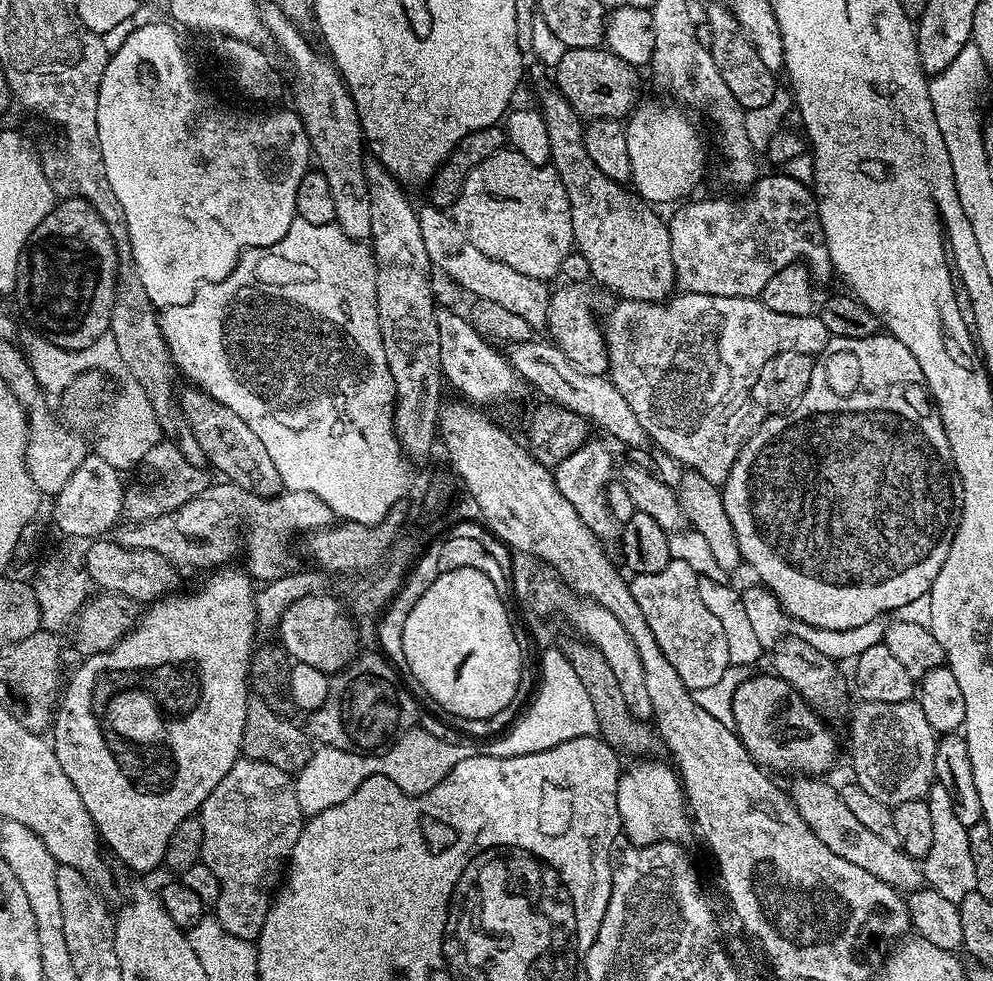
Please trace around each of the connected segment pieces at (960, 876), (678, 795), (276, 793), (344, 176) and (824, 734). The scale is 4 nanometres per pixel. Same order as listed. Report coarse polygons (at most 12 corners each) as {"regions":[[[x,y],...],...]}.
{"regions":[[[933,783],[925,883],[958,904],[975,891],[969,834]],[[632,762],[618,814],[633,845],[687,845],[694,821],[671,767]],[[236,760],[202,802],[214,918],[259,941],[306,819],[293,777]],[[279,7],[294,111],[330,182],[335,223],[370,237],[364,128],[340,72]],[[749,675],[734,731],[769,773],[820,778],[829,725],[781,676]]]}

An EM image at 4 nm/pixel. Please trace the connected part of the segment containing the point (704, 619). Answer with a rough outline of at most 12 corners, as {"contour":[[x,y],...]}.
{"contour":[[674,558],[631,594],[691,692],[731,665],[699,573]]}

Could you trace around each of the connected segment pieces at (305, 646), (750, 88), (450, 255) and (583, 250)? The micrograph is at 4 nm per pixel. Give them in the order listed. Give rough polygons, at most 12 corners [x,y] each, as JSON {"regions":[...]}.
{"regions":[[[321,590],[288,607],[278,640],[295,663],[339,674],[356,628]],[[727,3],[712,4],[711,56],[745,111],[771,102],[778,81]],[[420,208],[433,269],[547,325],[549,285],[486,258],[445,209]],[[555,86],[538,111],[570,202],[575,251],[601,288],[663,302],[668,225],[586,154]]]}

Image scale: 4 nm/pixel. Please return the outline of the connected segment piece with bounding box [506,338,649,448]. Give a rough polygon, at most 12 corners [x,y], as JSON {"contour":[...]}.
{"contour":[[547,339],[506,357],[545,401],[616,440],[649,443],[607,375],[580,371]]}

